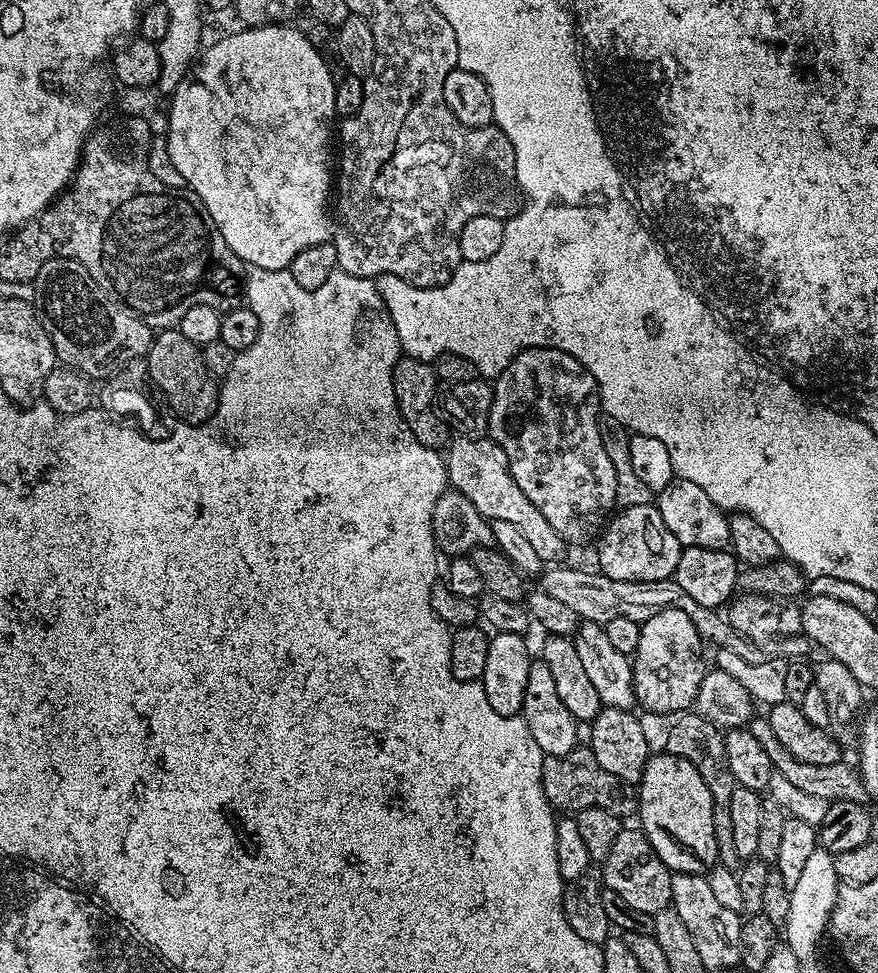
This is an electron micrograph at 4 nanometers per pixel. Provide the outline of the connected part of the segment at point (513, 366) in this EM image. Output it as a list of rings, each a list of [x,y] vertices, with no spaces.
[[[527,348],[513,358],[500,376],[495,377],[487,435],[493,444],[504,451],[510,474],[514,482],[518,482],[518,490],[522,490],[522,494],[526,494],[526,498],[538,506],[542,518],[554,526],[568,546],[591,545],[605,527],[610,513],[617,507],[614,465],[606,450],[602,450],[602,434],[598,434],[601,415],[600,387],[596,384],[594,374],[590,374],[590,370],[586,370],[578,358],[562,350]]]

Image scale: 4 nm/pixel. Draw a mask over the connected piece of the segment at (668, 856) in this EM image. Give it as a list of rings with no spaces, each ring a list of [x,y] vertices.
[[[667,750],[649,755],[646,766],[642,770],[642,778],[638,785],[638,821],[639,827],[646,834],[650,846],[654,846],[654,854],[662,858],[662,862],[672,873],[685,872],[699,876],[707,873],[710,866],[718,860],[718,838],[714,838],[714,805],[712,795],[702,782],[702,774],[686,762],[686,758],[678,758]]]

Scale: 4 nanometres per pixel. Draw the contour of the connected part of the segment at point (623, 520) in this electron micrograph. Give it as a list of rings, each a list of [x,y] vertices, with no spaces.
[[[655,503],[620,508],[599,533],[595,548],[596,560],[600,563],[599,571],[606,578],[618,582],[671,580],[676,575],[678,558],[682,551],[678,538],[674,538],[674,534],[666,530],[666,522],[662,522],[662,514]]]

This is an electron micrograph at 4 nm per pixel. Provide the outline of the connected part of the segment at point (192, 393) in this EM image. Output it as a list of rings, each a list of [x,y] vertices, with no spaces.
[[[179,327],[165,328],[153,335],[146,359],[149,381],[160,391],[165,404],[184,424],[204,424],[211,416],[215,416],[216,406],[220,403],[220,388],[217,377],[212,376],[210,370],[206,370],[206,362],[202,362],[201,345],[190,342],[190,338],[182,338]]]

